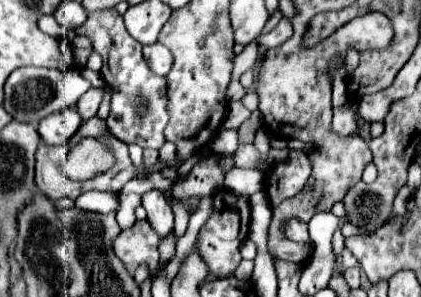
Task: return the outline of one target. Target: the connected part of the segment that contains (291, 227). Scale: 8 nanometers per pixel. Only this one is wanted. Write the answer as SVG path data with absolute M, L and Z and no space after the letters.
M287 220L287 224L283 226L283 234L293 242L309 242L307 224L303 224L301 220Z

